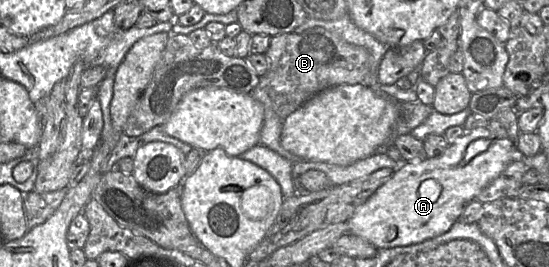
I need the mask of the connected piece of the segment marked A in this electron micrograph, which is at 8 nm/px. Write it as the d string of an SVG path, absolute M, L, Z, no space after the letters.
M488 127L466 131L449 144L439 157L420 162L401 163L399 168L376 192L349 218L349 231L366 240L377 249L408 246L435 238L450 230L465 207L477 199L480 192L496 179L517 156L516 144L509 138L496 138Z

